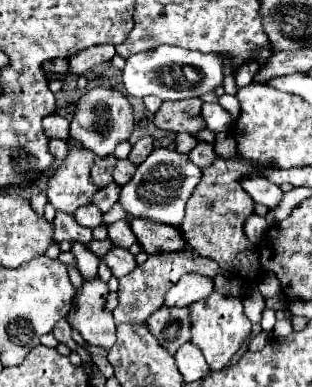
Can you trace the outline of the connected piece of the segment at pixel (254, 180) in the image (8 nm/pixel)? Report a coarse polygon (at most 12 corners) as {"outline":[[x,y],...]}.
{"outline":[[256,175],[242,187],[256,203],[274,209],[284,195],[278,185]]}

